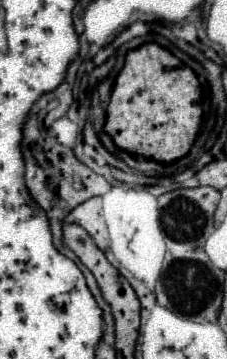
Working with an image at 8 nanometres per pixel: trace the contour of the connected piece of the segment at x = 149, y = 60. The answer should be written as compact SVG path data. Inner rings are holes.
M151 42L125 56L125 66L109 98L105 132L121 150L167 164L183 158L191 150L201 116L201 90L195 72L169 50Z

